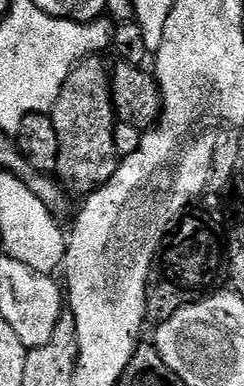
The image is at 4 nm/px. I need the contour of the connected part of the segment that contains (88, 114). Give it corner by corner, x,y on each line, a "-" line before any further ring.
95,54
81,59
66,78
50,115
54,130
58,130
58,166
55,175
65,185
68,183
74,191
83,194
91,194
110,182
118,163
114,146
118,117
112,106
109,65
104,65

